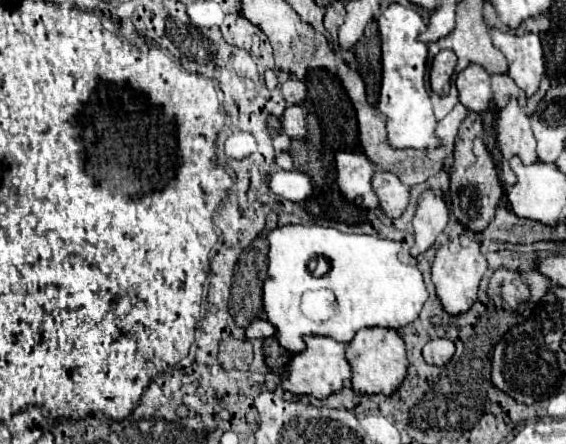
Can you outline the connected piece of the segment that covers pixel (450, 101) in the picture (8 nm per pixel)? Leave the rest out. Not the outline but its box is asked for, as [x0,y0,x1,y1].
[432,90,458,120]

